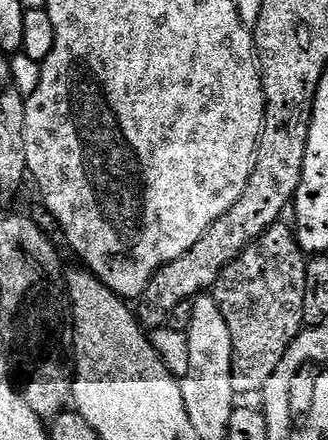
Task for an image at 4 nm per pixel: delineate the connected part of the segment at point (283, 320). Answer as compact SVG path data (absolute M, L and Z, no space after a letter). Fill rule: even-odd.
M277 224L254 240L220 273L214 297L232 341L232 387L237 395L259 395L291 342L304 326L308 262L293 227Z

